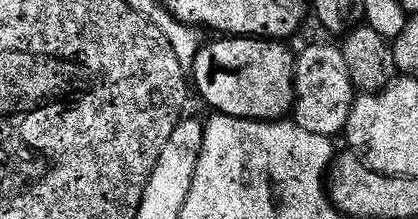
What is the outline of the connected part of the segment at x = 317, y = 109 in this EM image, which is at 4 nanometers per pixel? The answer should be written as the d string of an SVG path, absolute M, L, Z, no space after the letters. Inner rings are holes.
M338 44L311 45L295 59L295 102L293 120L313 135L325 135L335 139L347 128L351 103L357 90L349 79L349 67L345 67L345 55Z

